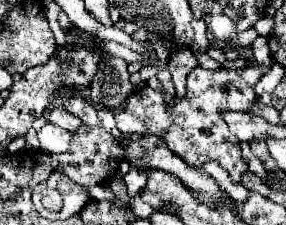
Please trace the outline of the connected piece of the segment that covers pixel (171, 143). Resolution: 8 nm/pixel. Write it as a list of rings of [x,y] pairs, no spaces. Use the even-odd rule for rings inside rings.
[[[250,64],[250,66],[244,66],[244,68],[234,68],[234,70],[224,70],[224,72],[218,72],[218,70],[206,70],[206,68],[200,68],[200,66],[198,66],[198,68],[194,68],[194,70],[188,74],[186,96],[184,96],[184,98],[178,98],[178,96],[174,96],[174,86],[172,86],[172,80],[170,80],[170,72],[168,72],[168,68],[158,68],[158,80],[162,82],[162,88],[156,88],[156,90],[154,90],[154,88],[150,88],[150,86],[146,86],[146,84],[144,84],[144,86],[140,86],[140,88],[136,88],[136,90],[132,92],[132,96],[126,100],[126,106],[124,106],[124,108],[122,108],[122,110],[120,110],[120,112],[114,116],[114,118],[116,118],[116,126],[118,126],[118,130],[120,130],[124,136],[150,136],[150,134],[160,136],[160,138],[162,138],[162,140],[168,144],[168,148],[172,148],[172,152],[176,152],[176,156],[180,156],[180,158],[182,158],[182,160],[184,160],[188,166],[192,166],[192,168],[200,168],[200,166],[204,166],[204,170],[206,170],[206,172],[208,172],[208,174],[210,174],[210,176],[212,176],[212,178],[214,178],[214,180],[216,180],[216,182],[218,182],[218,184],[220,184],[220,186],[222,186],[226,192],[228,192],[228,196],[232,196],[232,202],[234,202],[236,206],[240,206],[242,202],[246,202],[246,200],[248,200],[250,190],[248,190],[246,186],[242,186],[242,184],[234,184],[234,182],[240,182],[240,180],[242,180],[242,174],[248,170],[248,166],[244,164],[244,158],[242,158],[242,152],[240,152],[240,146],[238,146],[238,144],[240,144],[240,140],[236,140],[236,136],[234,136],[234,134],[228,130],[228,126],[224,124],[222,114],[224,114],[224,112],[228,112],[228,110],[248,112],[248,110],[252,108],[252,104],[256,102],[254,86],[256,86],[256,82],[262,78],[262,74],[264,74],[264,68],[262,68],[262,66],[258,66],[258,64]],[[164,90],[168,90],[168,94],[172,94],[172,96],[174,96],[170,102],[166,102],[166,100],[164,100],[164,94],[166,94]]]

